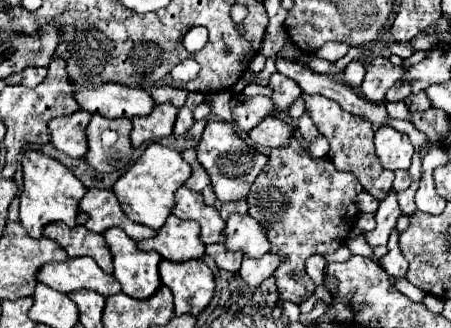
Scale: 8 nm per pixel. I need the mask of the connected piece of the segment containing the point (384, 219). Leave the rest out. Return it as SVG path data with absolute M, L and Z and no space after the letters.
M380 202L378 210L376 210L376 228L374 232L366 234L366 240L370 246L378 246L378 244L386 244L388 236L392 232L392 228L396 226L396 220L400 216L400 208L396 202Z

